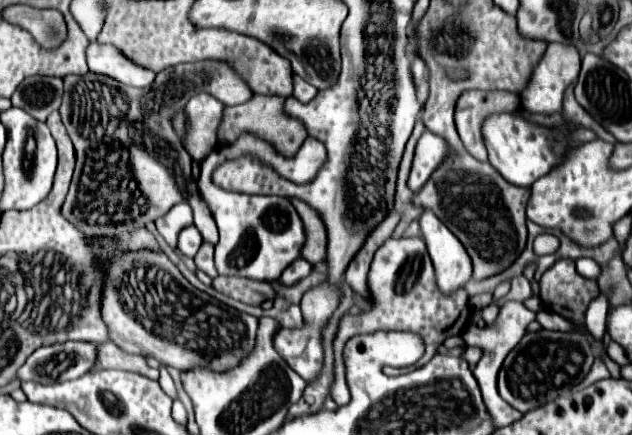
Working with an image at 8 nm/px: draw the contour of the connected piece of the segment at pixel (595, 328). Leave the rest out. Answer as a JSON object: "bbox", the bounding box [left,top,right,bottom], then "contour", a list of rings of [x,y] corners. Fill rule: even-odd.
{"bbox":[586,294,608,342],"contour":[[[600,294],[596,300],[592,300],[586,312],[586,326],[596,342],[600,342],[606,332],[606,314],[608,314],[608,300],[604,294]]]}

